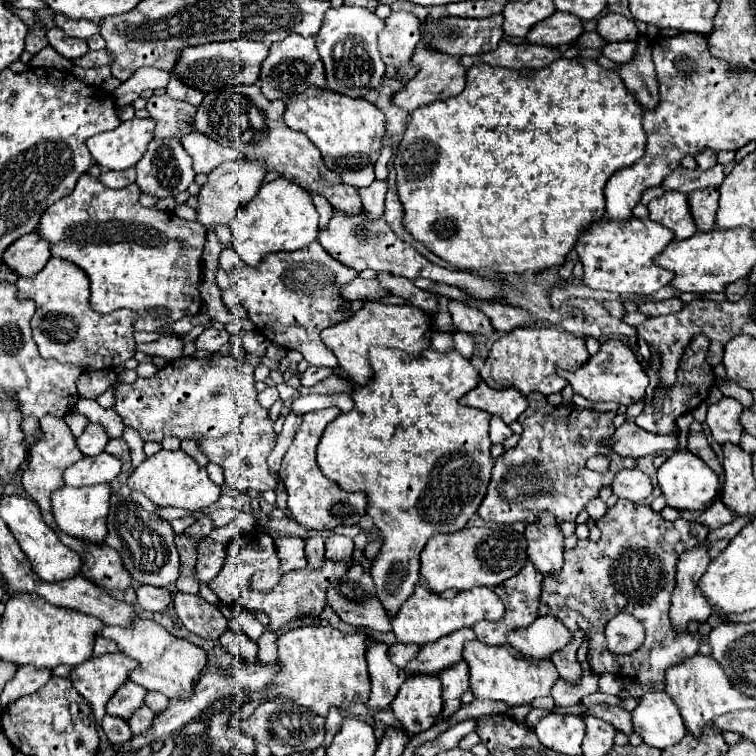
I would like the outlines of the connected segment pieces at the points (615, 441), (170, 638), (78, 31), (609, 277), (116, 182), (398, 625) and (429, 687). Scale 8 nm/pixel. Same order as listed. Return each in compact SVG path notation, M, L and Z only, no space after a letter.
M625 422L623 426L619 426L613 434L613 438L609 440L613 452L617 452L619 456L631 456L631 458L641 458L647 454L655 454L655 452L665 452L665 450L677 450L677 440L679 436L679 428L675 428L671 432L671 436L665 434L649 434L641 428L637 428L635 422Z
M135 620L131 628L121 626L107 626L101 630L101 636L111 638L119 644L121 652L135 658L139 666L131 672L131 680L145 690L161 692L167 698L181 698L187 700L193 694L193 688L207 666L207 654L203 648L169 634L163 626L153 620Z
M55 16L55 24L67 36L73 36L73 38L89 38L99 32L99 24L89 20L69 20L67 16Z
M649 218L627 220L599 220L579 238L575 250L585 266L583 284L595 290L609 290L617 294L651 294L673 280L673 272L657 266L653 260L673 240L673 232Z
M127 168L121 172L105 172L99 176L99 182L103 182L107 188L125 188L135 182L135 168Z
M417 586L413 596L409 596L409 600L399 608L397 616L391 618L391 626L393 626L393 632L397 636L397 642L423 646L423 644L435 642L435 640L439 640L439 638L443 638L459 628L465 628L465 626L471 628L475 622L501 620L503 612L505 612L505 608L503 608L501 598L491 588L485 588L485 586L477 586L473 590L459 592L451 600L441 598L439 594Z
M409 676L391 706L411 736L429 730L443 710L441 680L437 676Z

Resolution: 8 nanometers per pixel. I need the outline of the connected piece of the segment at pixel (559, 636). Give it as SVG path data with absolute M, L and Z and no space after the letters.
M539 616L529 628L519 628L509 634L509 644L533 658L551 658L573 640L569 628L565 628L555 616Z

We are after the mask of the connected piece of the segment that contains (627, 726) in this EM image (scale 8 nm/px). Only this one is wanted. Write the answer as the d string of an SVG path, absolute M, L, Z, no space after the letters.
M601 704L593 710L587 710L587 714L593 714L593 716L599 716L603 720L607 720L609 724L613 724L619 732L631 736L633 734L633 722L631 722L631 714L627 710L623 710L621 706L607 706L607 704Z

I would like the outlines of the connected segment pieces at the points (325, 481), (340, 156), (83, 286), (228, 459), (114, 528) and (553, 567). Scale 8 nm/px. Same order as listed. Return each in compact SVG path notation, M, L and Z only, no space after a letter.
M323 408L323 410L313 410L307 412L303 416L303 424L297 428L293 442L283 458L283 466L281 466L281 478L285 482L287 488L287 508L291 510L293 518L311 530L333 530L339 524L351 526L357 524L359 518L365 514L365 496L359 492L345 492L341 490L335 482L331 482L329 478L323 476L323 472L319 470L317 464L317 444L321 440L321 434L325 430L325 426L335 420L341 414L339 408Z
M313 86L287 102L283 118L291 130L303 132L321 150L325 166L345 184L361 188L375 180L373 168L385 136L385 116L375 104L367 102L365 98L351 98Z
M51 258L47 266L35 276L21 276L17 280L17 296L31 298L37 304L35 316L31 320L33 340L37 342L39 354L43 358L53 358L57 362L71 362L83 372L117 368L135 356L137 344L133 340L135 320L139 318L133 310L117 310L109 314L99 314L89 306L89 278L75 264Z
M247 354L245 364L237 362L233 356L225 358L177 358L163 366L153 378L137 378L133 384L115 386L115 404L113 410L121 416L123 424L135 428L145 442L161 442L165 436L177 436L181 440L193 438L201 444L201 450L209 456L211 462L223 466L227 474L227 482L241 492L265 492L275 490L275 480L269 474L267 458L275 448L277 434L273 430L273 420L269 418L269 410L261 408L255 398L255 378L253 368L261 362L261 358Z
M121 496L111 498L111 510L107 516L107 528L109 534L105 538L105 544L109 548L117 550L123 558L125 568L129 570L131 578L141 584L151 586L169 586L179 578L179 554L175 548L175 532L171 526L161 526L161 518L143 510L139 504L123 500Z
M543 514L539 520L541 524L527 526L527 554L543 576L551 576L563 564L563 534L553 516Z

